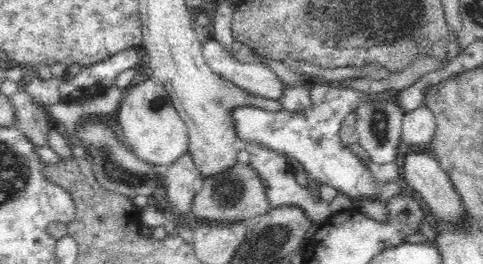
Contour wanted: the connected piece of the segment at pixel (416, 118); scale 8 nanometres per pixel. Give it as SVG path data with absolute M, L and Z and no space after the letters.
M425 104L404 113L400 142L404 142L406 148L427 144L435 134L436 122L436 115Z

